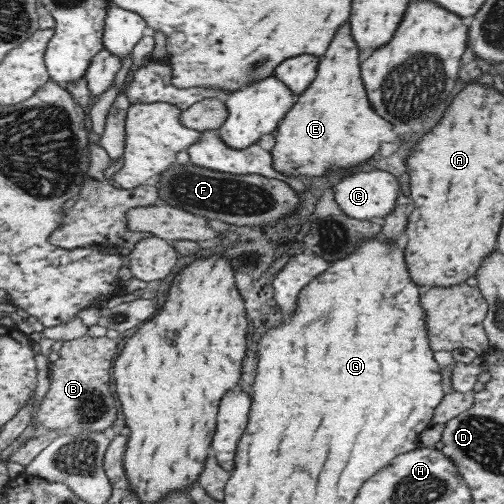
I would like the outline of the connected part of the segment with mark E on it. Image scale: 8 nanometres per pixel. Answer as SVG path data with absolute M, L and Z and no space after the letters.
M343 24L343 28L337 28L337 32L333 35L325 52L318 57L315 78L301 94L295 96L290 110L274 130L275 143L271 147L270 154L271 168L275 172L285 174L285 176L321 176L327 170L331 170L331 166L335 166L339 170L355 168L355 166L363 164L365 160L373 158L375 152L379 150L381 142L395 143L402 137L397 131L393 131L390 123L381 120L371 110L360 77L361 58L359 48L351 38L349 24Z

